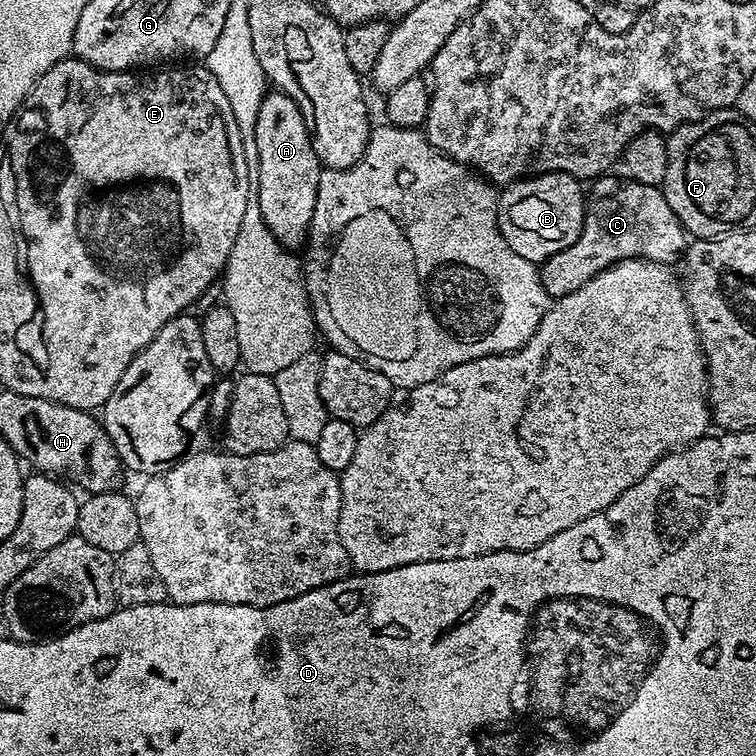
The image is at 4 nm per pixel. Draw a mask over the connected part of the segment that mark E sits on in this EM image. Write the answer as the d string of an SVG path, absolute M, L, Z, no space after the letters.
M75 58L58 62L50 70L46 70L46 74L42 74L42 78L38 78L34 90L30 90L30 94L24 99L20 109L17 110L15 118L8 124L6 133L6 139L8 139L6 153L13 166L14 180L17 183L20 217L24 216L24 221L19 225L19 235L23 240L22 256L26 261L28 281L32 283L32 288L36 291L39 316L38 322L31 322L15 328L15 331L12 332L12 344L19 348L16 356L22 357L22 360L31 369L40 372L42 391L32 392L30 398L47 398L50 402L58 402L62 406L70 406L83 412L103 409L104 404L110 398L110 394L114 394L122 374L126 374L126 366L130 366L130 362L134 362L136 355L155 338L158 330L162 330L162 326L166 326L166 322L170 322L175 316L181 315L187 309L184 308L187 304L188 307L195 305L196 299L203 294L206 288L221 279L230 250L234 250L234 238L238 238L238 226L242 226L242 217L246 214L246 202L253 196L250 190L250 174L246 170L246 148L242 146L242 130L238 130L238 122L234 119L234 110L230 110L230 102L226 99L222 86L218 86L218 78L214 78L212 71L206 66L200 66L200 68L176 68L173 72L168 72L165 76L160 77L136 75L140 74L132 70L126 72L102 72L99 68L90 66L85 60Z

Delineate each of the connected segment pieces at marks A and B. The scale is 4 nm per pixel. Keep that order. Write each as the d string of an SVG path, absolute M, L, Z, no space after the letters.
M272 90L264 97L260 109L258 110L258 122L256 123L256 153L260 161L258 162L258 190L254 193L258 198L258 202L262 206L263 217L266 218L266 226L270 226L270 230L278 238L278 242L284 245L289 250L296 250L305 243L308 227L312 224L314 218L314 206L318 202L318 182L320 181L320 173L322 171L322 165L320 159L316 157L316 151L312 145L312 133L310 131L309 121L306 119L306 112L303 107L300 108L295 104L293 97L289 93L279 90Z
M543 172L541 176L529 176L507 185L499 193L496 217L502 238L514 250L537 266L554 254L574 246L584 231L586 192L581 181L565 172Z

